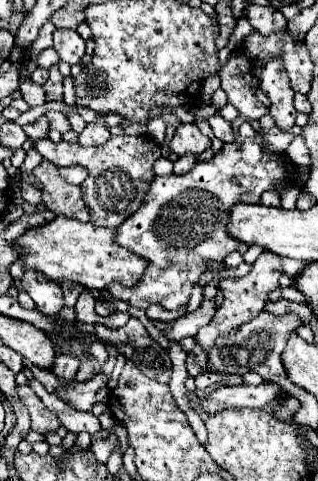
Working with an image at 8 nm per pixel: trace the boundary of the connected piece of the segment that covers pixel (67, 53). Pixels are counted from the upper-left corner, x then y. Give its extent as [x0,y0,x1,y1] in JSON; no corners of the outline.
[53,30,85,64]

